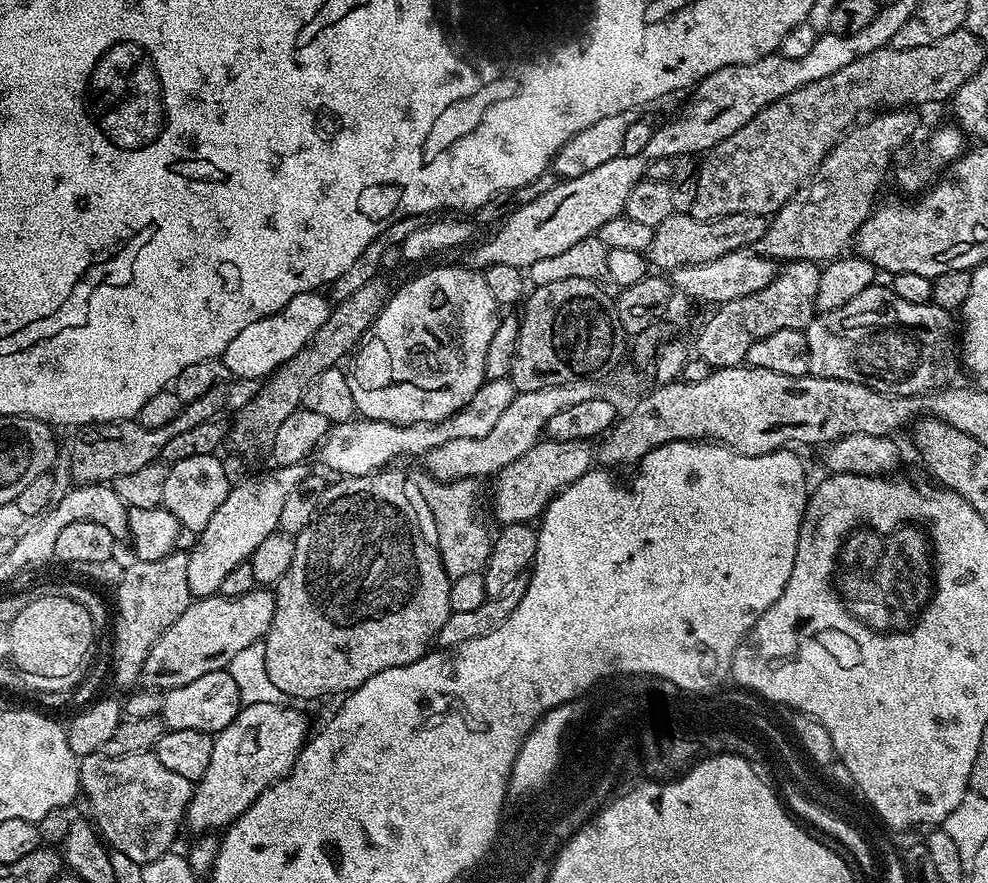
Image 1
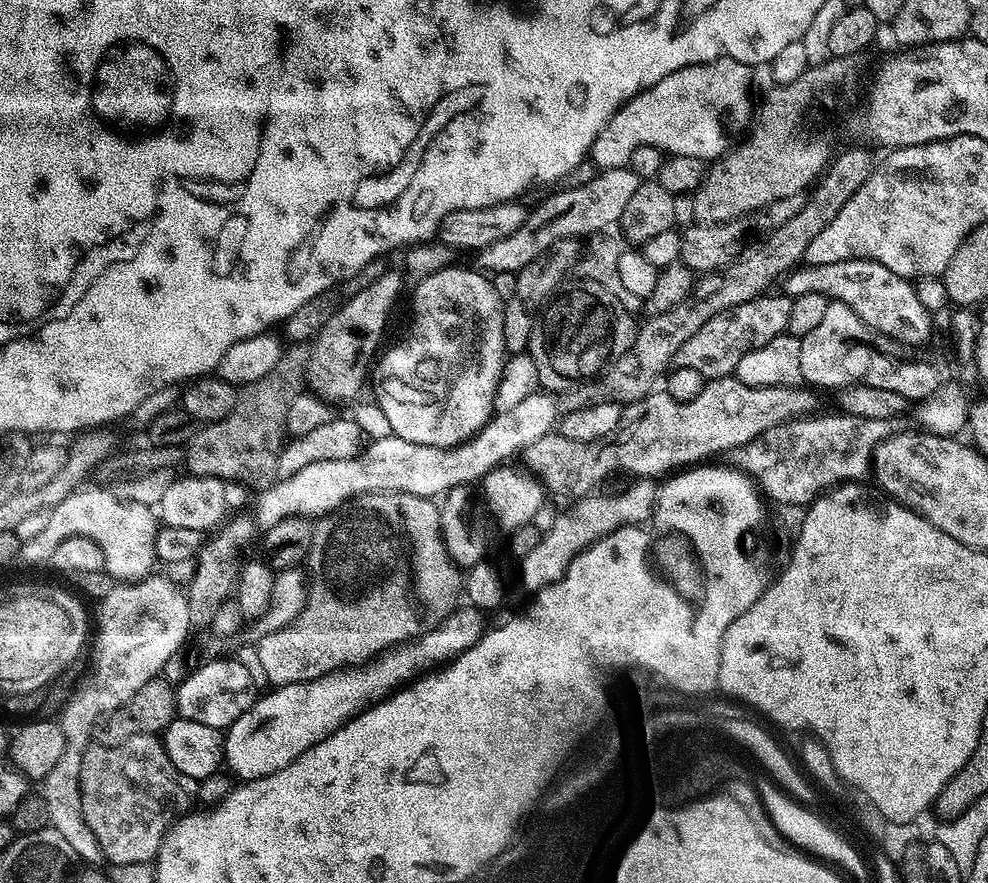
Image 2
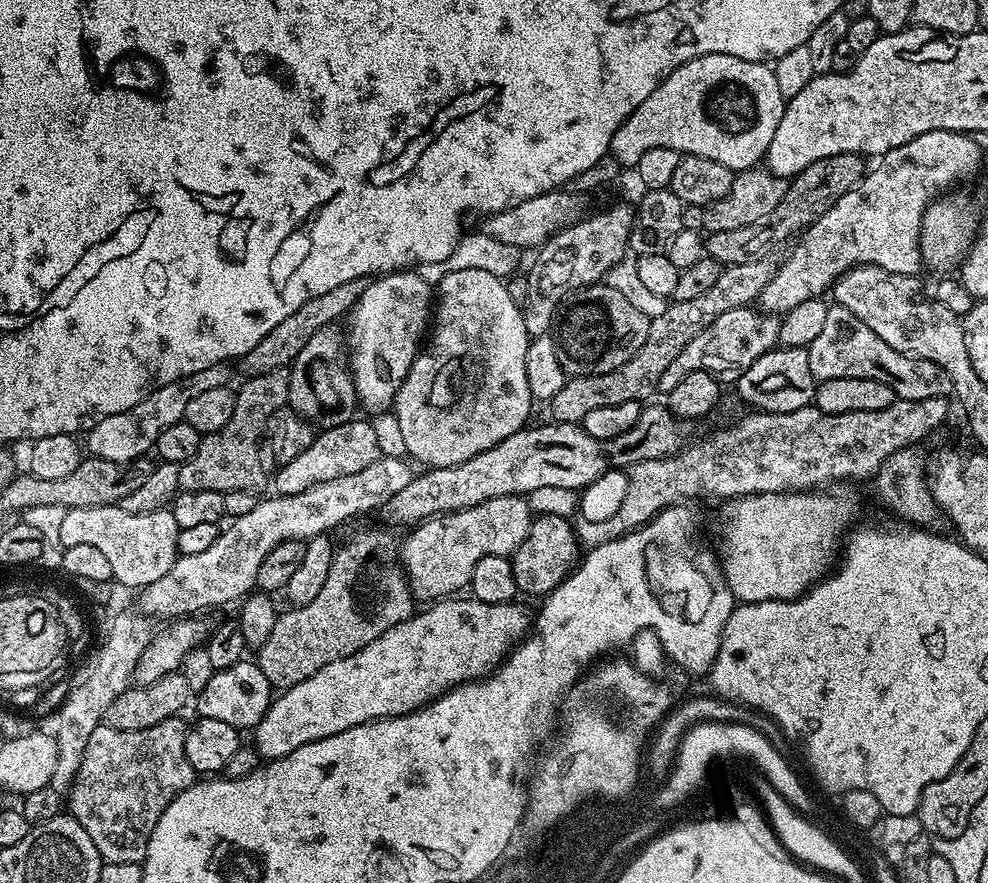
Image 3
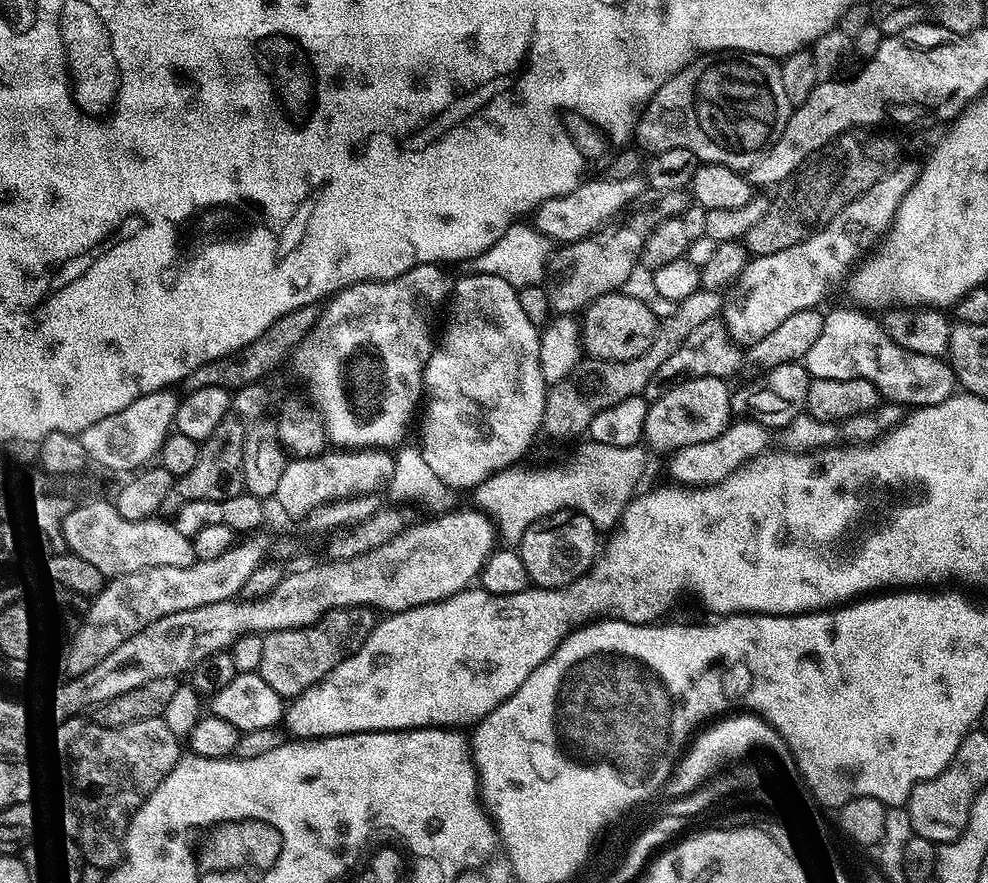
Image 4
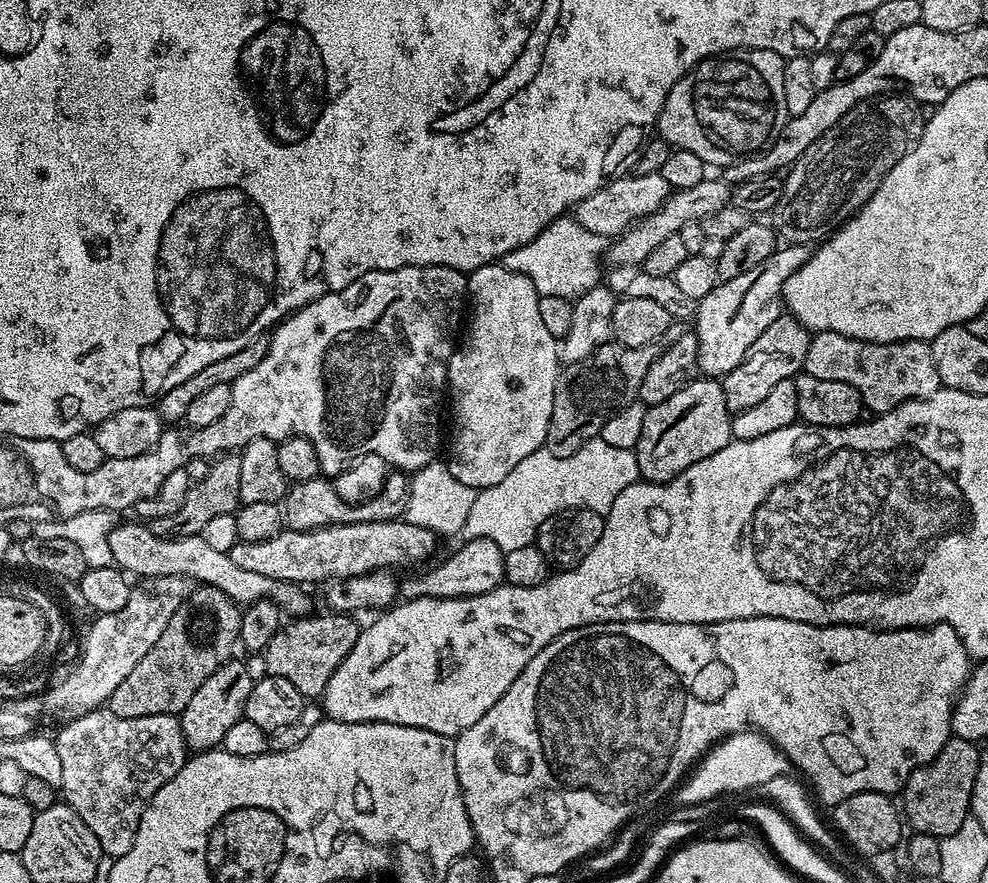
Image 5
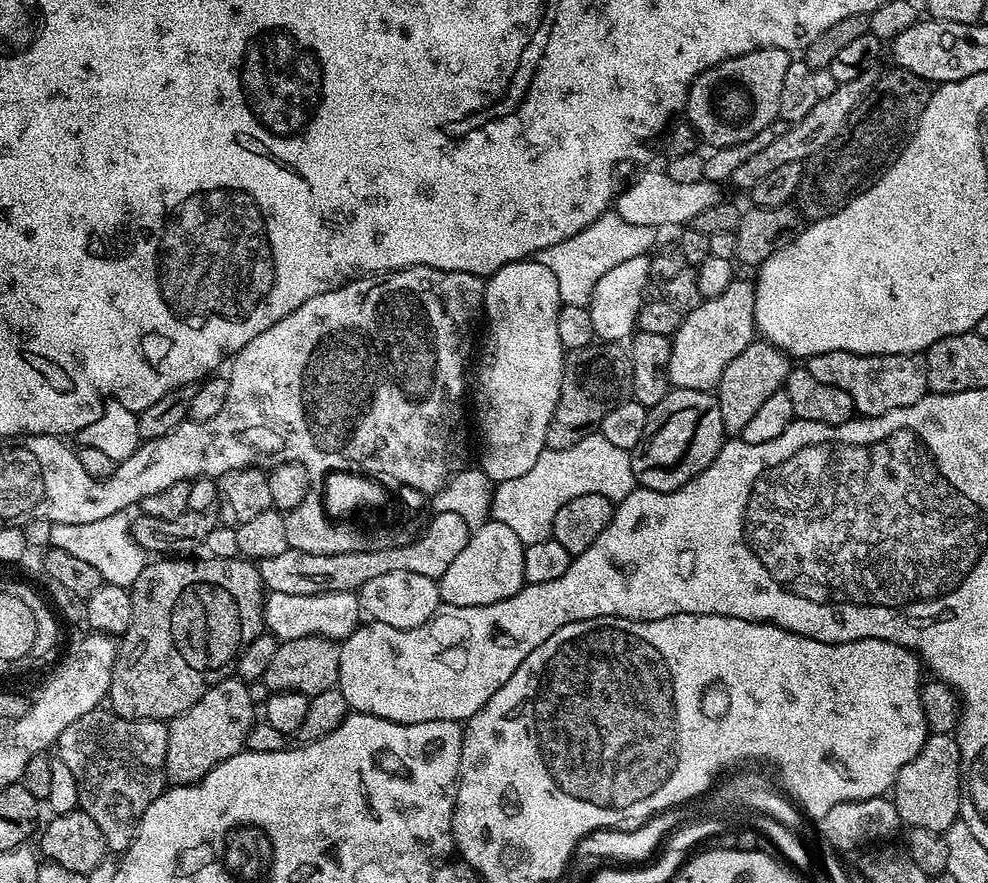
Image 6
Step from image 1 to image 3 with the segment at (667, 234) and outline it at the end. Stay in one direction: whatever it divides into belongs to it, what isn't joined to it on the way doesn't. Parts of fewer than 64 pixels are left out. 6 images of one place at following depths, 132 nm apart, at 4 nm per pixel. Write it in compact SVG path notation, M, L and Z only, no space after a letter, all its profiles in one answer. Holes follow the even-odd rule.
M854 152L838 154L813 162L801 173L790 180L786 194L765 220L759 220L750 226L741 226L739 230L718 230L706 236L706 254L722 266L733 264L742 266L746 262L758 262L765 259L779 244L787 242L791 236L799 237L814 221L822 218L842 198L842 194L853 191L866 175L865 157Z

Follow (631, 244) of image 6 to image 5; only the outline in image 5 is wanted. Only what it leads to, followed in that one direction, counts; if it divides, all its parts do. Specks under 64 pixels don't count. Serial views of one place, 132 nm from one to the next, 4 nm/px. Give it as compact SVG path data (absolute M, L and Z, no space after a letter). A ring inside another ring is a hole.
M565 214L559 220L550 222L550 226L546 226L538 238L506 254L502 263L510 271L520 272L530 278L541 296L557 296L575 301L577 296L586 294L601 283L600 260L602 264L605 252L605 237L586 230L571 215Z

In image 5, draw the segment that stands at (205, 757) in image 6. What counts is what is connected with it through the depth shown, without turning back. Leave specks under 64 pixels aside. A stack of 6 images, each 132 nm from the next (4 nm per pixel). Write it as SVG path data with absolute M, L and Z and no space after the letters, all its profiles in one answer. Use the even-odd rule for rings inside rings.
M233 658L218 668L202 686L194 692L179 715L185 744L193 751L211 751L219 747L225 738L226 730L243 719L246 698L250 696L255 680L247 673L244 660Z

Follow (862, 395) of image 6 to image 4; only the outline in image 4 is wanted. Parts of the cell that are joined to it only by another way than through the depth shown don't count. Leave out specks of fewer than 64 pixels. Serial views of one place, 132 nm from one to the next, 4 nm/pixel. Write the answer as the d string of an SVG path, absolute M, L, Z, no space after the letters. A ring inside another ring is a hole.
M836 308L833 312L830 312L830 310L824 312L824 321L822 322L822 330L818 333L818 339L815 340L814 346L810 346L810 350L804 355L802 361L804 367L808 370L809 376L811 376L813 380L817 380L818 378L866 378L866 382L873 384L885 401L899 404L901 406L912 404L908 406L911 406L913 409L934 406L938 402L946 402L946 398L950 398L954 395L957 391L958 385L952 365L948 363L947 359L938 356L931 356L930 354L914 354L914 350L906 350L902 346L898 346L898 342L894 342L894 338L890 338L888 329L884 327L879 319L871 320L871 318L868 317L871 315L868 315L865 311L855 311L856 312L846 308Z

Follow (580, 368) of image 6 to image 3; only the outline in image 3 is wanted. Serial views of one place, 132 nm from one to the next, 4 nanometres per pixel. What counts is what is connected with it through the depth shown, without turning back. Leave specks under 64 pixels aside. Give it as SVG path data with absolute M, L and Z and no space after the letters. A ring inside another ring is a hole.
M762 259L758 262L746 262L742 266L727 265L721 271L718 282L714 282L714 286L710 286L710 290L706 290L706 294L702 294L698 298L690 298L690 302L669 303L667 310L661 316L653 316L649 319L646 342L639 354L630 358L630 362L626 362L622 367L610 373L574 376L565 379L562 390L558 390L558 394L554 394L554 398L550 401L551 419L561 424L580 424L586 418L586 414L590 414L590 410L598 410L602 406L618 406L618 402L634 402L635 400L644 402L652 398L647 398L647 396L657 395L660 379L663 372L670 367L670 362L674 362L674 358L678 358L678 354L682 354L686 345L694 338L698 338L698 334L702 334L702 330L706 330L706 326L710 326L710 322L714 322L714 318L726 314L726 310L747 308L759 301L762 290L766 290L766 282L770 282L774 271L773 265L770 266L768 263L767 259Z

